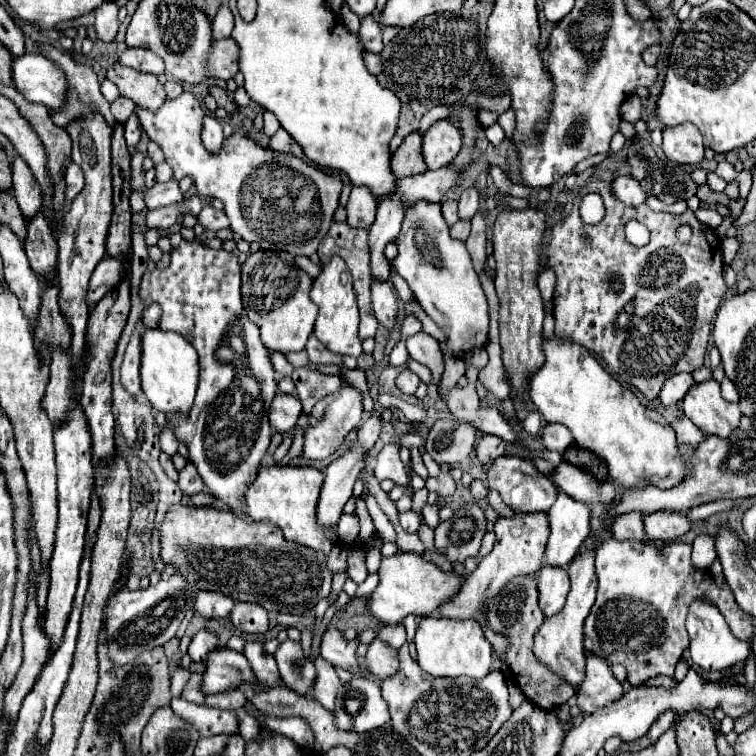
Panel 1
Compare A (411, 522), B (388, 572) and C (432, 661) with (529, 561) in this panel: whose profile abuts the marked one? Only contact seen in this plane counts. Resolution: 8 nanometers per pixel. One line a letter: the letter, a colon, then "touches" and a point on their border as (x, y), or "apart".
A: apart
B: touches (453, 596)
C: touches (469, 618)

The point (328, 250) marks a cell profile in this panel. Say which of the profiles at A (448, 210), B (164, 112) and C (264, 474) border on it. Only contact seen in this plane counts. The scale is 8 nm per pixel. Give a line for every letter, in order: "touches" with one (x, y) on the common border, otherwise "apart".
A: apart
B: touches (324, 236)
C: apart

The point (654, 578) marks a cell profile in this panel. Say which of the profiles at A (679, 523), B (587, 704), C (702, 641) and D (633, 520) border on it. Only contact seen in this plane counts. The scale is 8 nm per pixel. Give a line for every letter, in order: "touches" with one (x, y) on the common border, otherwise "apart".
A: touches (670, 541)
B: touches (601, 657)
C: touches (734, 635)
D: touches (629, 539)

